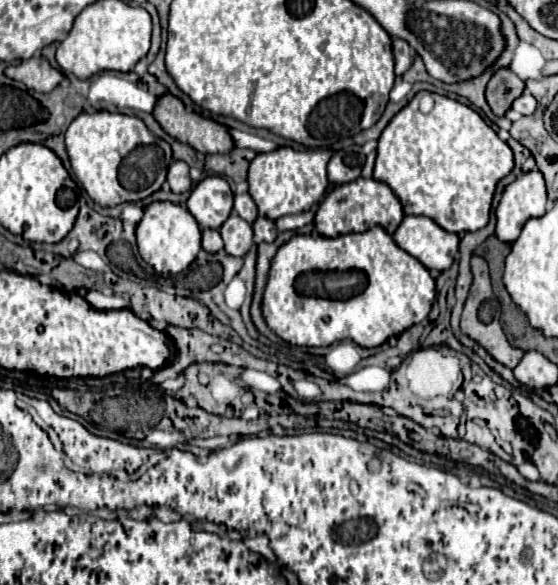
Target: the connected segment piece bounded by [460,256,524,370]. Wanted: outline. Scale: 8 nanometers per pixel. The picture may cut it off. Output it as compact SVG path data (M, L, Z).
M472 256L472 274L474 274L474 284L470 288L470 294L468 294L468 300L464 304L464 312L462 312L462 322L460 322L460 328L466 336L470 336L474 342L478 342L482 348L486 348L486 352L500 364L504 364L506 368L514 370L518 366L518 362L522 360L524 352L522 350L514 350L508 340L506 340L506 334L498 322L498 312L494 308L494 292L492 292L492 286L490 286L490 276L488 276L488 264L484 258L480 256Z

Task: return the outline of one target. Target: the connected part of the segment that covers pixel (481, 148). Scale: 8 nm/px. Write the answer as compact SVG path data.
M416 94L384 128L374 178L392 188L404 214L428 216L454 234L476 232L490 220L496 184L514 168L512 150L470 106L440 94L432 98L434 108L422 114Z

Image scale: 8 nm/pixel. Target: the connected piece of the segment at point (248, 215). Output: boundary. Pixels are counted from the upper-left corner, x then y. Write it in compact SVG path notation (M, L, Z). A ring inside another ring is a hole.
M236 194L234 198L234 210L238 212L240 218L244 218L248 224L252 224L258 216L258 210L256 210L256 204L252 200L250 194Z

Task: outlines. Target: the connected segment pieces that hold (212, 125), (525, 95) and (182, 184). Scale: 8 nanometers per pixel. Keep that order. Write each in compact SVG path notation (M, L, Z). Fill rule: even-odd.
M172 94L158 98L154 118L166 134L170 134L182 144L192 146L198 152L228 154L234 148L234 140L230 136L228 126L188 112L184 104Z
M524 90L524 92L522 92L522 96L520 96L520 98L516 98L516 100L512 102L512 110L520 112L522 116L530 116L530 114L536 110L534 96L532 96L528 90Z
M172 162L170 170L168 170L168 184L172 188L172 192L180 194L190 190L192 186L192 178L190 178L190 168L186 162Z

